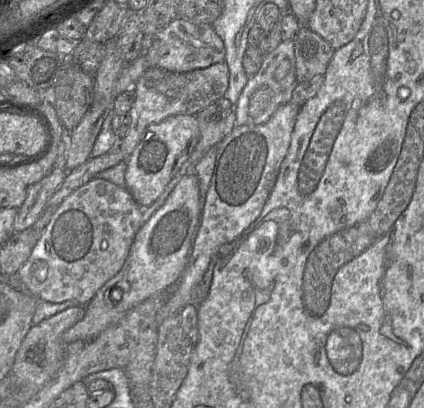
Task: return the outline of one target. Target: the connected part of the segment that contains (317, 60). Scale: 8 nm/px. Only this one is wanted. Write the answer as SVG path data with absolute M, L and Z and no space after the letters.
M300 26L293 42L297 82L324 75L335 49L307 26Z

